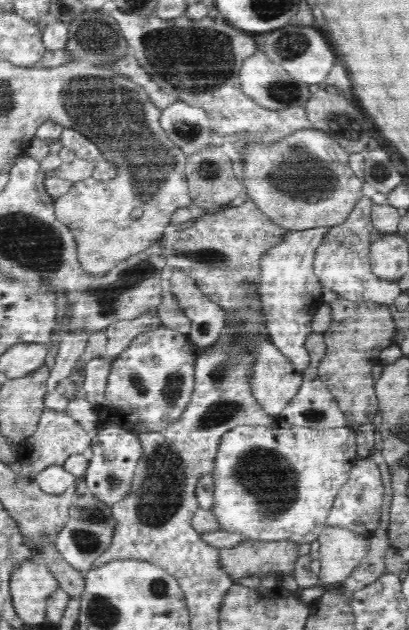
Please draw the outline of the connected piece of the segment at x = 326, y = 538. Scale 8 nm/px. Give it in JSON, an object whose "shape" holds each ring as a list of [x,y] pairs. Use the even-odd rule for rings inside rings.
{"shape":[[[326,526],[322,530],[321,536],[318,537],[318,542],[320,543],[320,550],[318,551],[317,558],[321,562],[318,583],[314,588],[309,587],[298,592],[301,601],[307,605],[313,602],[314,597],[321,598],[331,586],[338,585],[346,578],[349,578],[351,573],[361,565],[361,562],[370,551],[370,540],[368,538],[345,528]]]}

